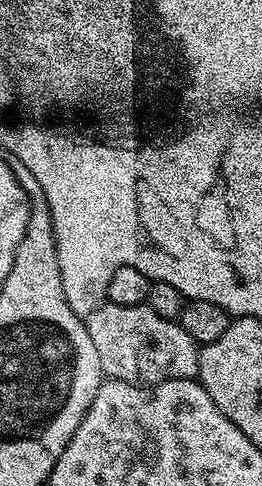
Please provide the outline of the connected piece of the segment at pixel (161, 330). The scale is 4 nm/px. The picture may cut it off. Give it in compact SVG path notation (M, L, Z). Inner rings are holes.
M107 301L85 316L84 322L100 357L103 376L153 385L165 379L193 379L198 374L199 344L184 333L181 322L160 317L148 305L116 305Z

